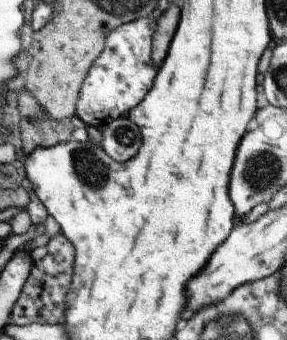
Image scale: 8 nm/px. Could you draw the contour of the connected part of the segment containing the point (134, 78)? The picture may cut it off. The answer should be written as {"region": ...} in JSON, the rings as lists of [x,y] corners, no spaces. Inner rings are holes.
{"region":[[[148,17],[139,18],[107,32],[103,49],[89,66],[76,99],[76,116],[85,125],[101,130],[111,120],[126,116],[128,111],[143,99],[143,95],[147,93],[147,89],[151,89],[151,81],[155,77],[155,67],[153,67],[150,56],[150,43],[155,24],[156,21],[153,22]]]}

